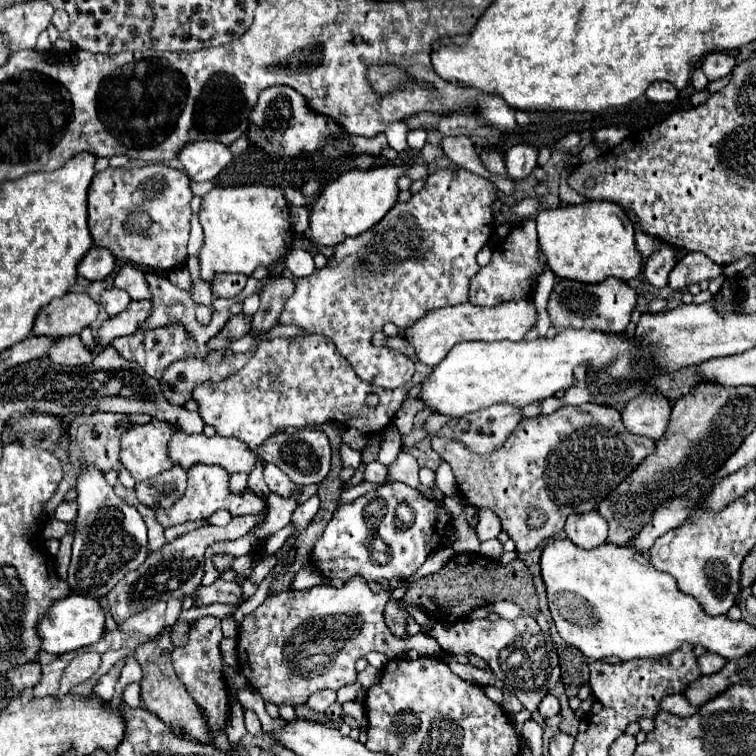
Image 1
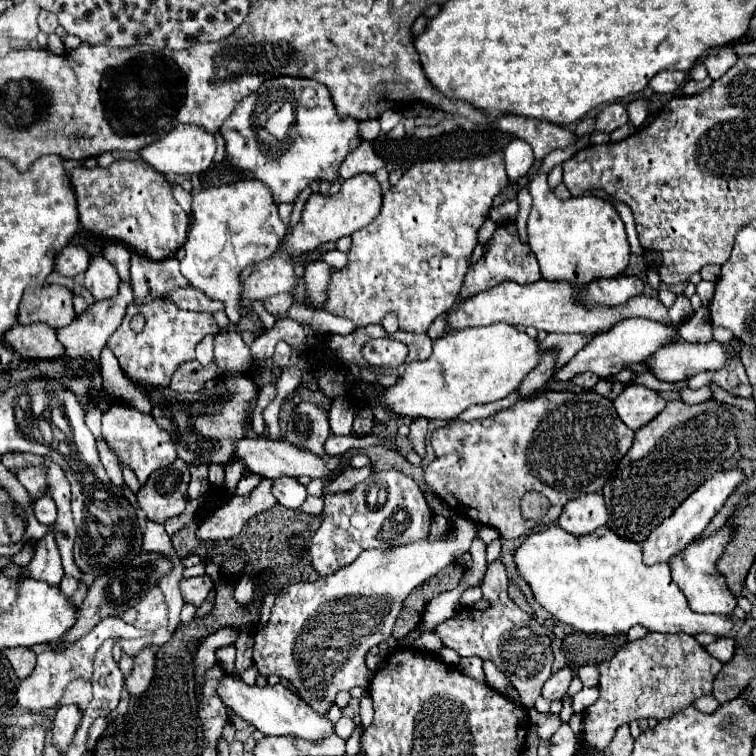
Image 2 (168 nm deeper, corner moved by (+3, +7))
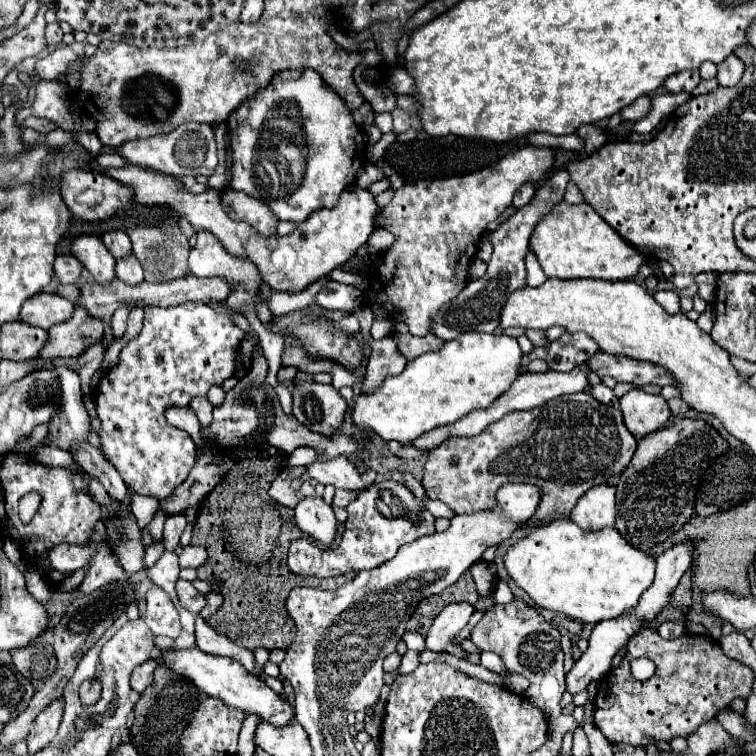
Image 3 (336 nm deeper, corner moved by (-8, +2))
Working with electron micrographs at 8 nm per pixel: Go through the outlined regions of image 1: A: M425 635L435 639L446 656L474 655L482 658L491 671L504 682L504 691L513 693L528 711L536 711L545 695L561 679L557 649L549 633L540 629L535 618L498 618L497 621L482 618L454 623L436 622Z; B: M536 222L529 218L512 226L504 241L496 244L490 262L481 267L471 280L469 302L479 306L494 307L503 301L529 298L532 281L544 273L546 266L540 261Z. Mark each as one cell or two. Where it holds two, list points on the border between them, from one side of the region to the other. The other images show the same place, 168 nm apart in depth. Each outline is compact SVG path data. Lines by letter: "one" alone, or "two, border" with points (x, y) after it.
A: one
B: one

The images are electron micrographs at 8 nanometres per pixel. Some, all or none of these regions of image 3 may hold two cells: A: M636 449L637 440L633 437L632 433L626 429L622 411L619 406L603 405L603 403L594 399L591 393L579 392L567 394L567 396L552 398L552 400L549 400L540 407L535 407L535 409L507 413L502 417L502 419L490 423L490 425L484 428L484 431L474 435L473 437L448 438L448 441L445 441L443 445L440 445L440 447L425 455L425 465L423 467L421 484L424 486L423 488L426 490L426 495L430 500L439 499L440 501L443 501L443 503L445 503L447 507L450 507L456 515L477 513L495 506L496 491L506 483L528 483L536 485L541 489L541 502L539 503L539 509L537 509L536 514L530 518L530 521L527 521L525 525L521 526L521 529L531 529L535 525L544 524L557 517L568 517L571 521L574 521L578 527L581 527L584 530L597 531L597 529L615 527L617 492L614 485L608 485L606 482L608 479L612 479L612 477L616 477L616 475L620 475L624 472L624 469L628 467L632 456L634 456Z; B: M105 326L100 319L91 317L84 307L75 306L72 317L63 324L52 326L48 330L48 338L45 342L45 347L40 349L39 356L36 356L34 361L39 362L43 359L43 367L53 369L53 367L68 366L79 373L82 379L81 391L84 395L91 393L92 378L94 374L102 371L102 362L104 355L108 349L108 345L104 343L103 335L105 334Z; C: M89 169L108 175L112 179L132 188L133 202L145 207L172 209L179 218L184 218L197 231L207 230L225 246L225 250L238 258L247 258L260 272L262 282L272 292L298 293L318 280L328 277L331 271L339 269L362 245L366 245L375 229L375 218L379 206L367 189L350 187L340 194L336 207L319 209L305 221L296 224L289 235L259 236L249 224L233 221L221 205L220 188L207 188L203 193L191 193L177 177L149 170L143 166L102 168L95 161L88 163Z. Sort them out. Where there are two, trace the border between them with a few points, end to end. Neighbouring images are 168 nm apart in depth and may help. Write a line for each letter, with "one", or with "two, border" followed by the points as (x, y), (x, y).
A: two, border (606, 484), (596, 484), (590, 488), (575, 503), (568, 516)
B: two, border (102, 337), (76, 356), (67, 358), (57, 357), (48, 359), (44, 363)
C: one

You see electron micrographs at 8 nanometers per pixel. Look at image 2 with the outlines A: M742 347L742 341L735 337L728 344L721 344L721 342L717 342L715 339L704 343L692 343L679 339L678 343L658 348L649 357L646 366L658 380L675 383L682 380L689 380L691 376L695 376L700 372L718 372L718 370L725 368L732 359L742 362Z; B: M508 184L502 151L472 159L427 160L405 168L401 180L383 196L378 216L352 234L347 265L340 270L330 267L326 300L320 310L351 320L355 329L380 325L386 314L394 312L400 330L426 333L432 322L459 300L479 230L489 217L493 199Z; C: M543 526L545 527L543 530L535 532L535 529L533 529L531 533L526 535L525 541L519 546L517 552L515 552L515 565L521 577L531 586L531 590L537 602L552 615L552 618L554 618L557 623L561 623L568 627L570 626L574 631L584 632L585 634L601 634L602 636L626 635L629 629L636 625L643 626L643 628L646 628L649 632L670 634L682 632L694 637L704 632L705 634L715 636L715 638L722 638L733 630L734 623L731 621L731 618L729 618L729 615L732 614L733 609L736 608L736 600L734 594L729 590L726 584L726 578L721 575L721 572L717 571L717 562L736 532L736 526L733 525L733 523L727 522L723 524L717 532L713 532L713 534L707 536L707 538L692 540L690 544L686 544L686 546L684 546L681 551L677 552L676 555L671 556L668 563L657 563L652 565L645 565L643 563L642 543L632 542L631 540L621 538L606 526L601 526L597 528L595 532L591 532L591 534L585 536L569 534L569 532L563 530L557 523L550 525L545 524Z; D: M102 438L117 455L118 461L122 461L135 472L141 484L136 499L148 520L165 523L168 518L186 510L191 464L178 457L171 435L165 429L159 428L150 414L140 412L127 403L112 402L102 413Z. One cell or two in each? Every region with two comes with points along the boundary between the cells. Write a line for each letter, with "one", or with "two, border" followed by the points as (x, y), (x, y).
A: one
B: one
C: two, border (668, 563), (672, 581), (694, 611), (728, 615)
D: two, border (178, 457), (167, 466), (158, 467), (142, 486)

